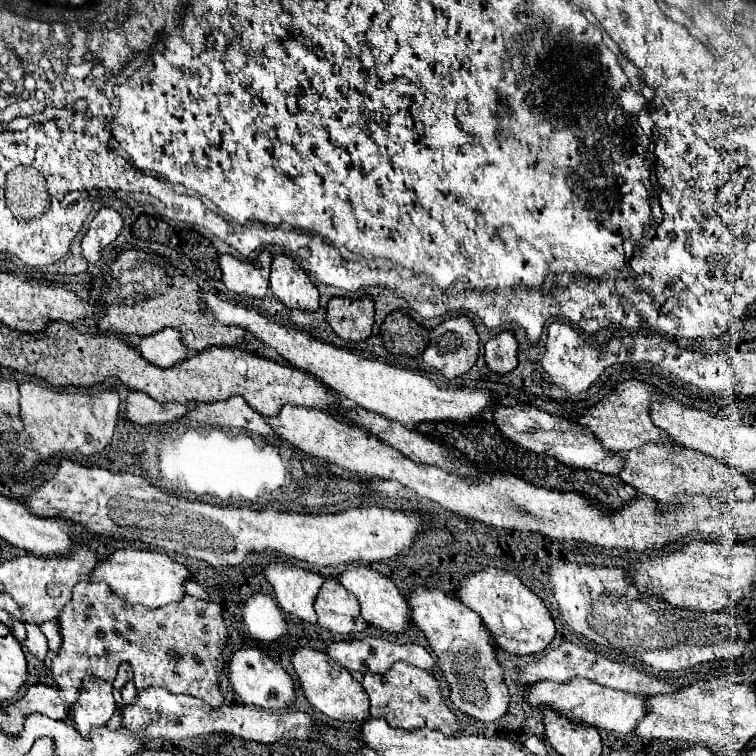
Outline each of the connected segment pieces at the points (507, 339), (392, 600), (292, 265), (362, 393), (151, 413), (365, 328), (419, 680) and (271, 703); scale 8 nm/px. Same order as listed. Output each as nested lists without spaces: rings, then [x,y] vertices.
[[[511,331],[499,333],[485,345],[485,363],[487,367],[497,373],[505,375],[517,367],[517,341]]]
[[[349,567],[345,573],[339,575],[339,583],[359,599],[361,615],[369,625],[375,625],[387,633],[403,633],[409,627],[411,607],[407,603],[407,597],[397,589],[397,585],[389,577],[369,567]]]
[[[275,255],[271,267],[273,297],[279,299],[285,307],[317,311],[319,309],[319,291],[307,277],[307,273],[287,255]]]
[[[203,293],[203,301],[213,309],[215,319],[221,321],[223,325],[245,327],[247,333],[251,333],[255,339],[273,347],[281,357],[285,357],[297,369],[303,369],[303,371],[309,371],[311,375],[315,375],[319,381],[329,385],[333,391],[337,391],[343,399],[349,399],[353,405],[359,405],[367,411],[385,415],[391,421],[399,421],[409,427],[425,423],[425,421],[469,423],[473,419],[479,419],[479,415],[483,413],[485,407],[491,407],[491,409],[495,407],[489,391],[481,391],[481,389],[473,389],[473,387],[465,387],[465,389],[457,389],[457,391],[451,391],[451,389],[443,391],[433,381],[429,381],[427,377],[423,377],[419,373],[353,355],[335,345],[317,341],[299,329],[287,329],[287,327],[259,315],[255,309],[247,309],[243,305],[223,301],[223,299],[215,297],[213,293]]]
[[[129,391],[127,395],[127,417],[137,425],[149,425],[149,423],[173,423],[185,417],[183,413],[191,411],[197,403],[159,403],[143,391]]]
[[[333,297],[327,305],[327,321],[339,337],[365,341],[373,327],[373,301],[369,297]]]
[[[395,663],[387,673],[375,675],[365,673],[363,677],[363,689],[367,691],[371,699],[371,717],[385,719],[395,729],[415,731],[415,729],[435,729],[443,735],[453,735],[459,729],[457,715],[447,705],[445,697],[441,695],[441,687],[435,681],[435,677],[423,669],[417,669],[409,663]]]
[[[239,649],[229,663],[229,681],[235,693],[245,705],[257,705],[261,709],[287,709],[295,703],[295,681],[291,675],[259,649]]]

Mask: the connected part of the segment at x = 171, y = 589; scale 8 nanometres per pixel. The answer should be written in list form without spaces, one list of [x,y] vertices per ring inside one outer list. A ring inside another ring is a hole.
[[[121,549],[121,551],[115,551],[111,557],[103,559],[95,567],[91,581],[105,581],[111,587],[111,591],[123,597],[127,603],[141,603],[145,607],[157,609],[167,603],[181,601],[185,597],[183,583],[189,581],[191,577],[193,577],[191,569],[187,569],[177,561],[171,561],[171,557],[165,553]]]

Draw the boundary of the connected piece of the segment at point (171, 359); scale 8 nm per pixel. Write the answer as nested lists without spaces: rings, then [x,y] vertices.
[[[163,329],[153,335],[141,337],[137,351],[153,365],[171,367],[187,357],[187,347],[181,343],[181,335],[175,329]]]

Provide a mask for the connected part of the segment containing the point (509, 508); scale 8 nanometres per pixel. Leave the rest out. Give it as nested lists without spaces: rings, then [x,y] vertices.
[[[283,405],[277,417],[263,417],[269,427],[293,447],[301,449],[307,455],[317,459],[331,461],[347,471],[365,473],[381,479],[395,479],[403,487],[417,491],[421,497],[439,503],[445,509],[451,509],[457,515],[471,517],[483,521],[487,525],[533,531],[545,537],[555,539],[575,539],[585,541],[597,547],[617,547],[631,551],[645,549],[661,549],[665,545],[683,545],[701,537],[703,541],[719,543],[721,537],[729,539],[731,527],[727,527],[727,505],[711,501],[707,497],[689,497],[681,507],[661,505],[651,497],[639,495],[635,501],[625,505],[623,509],[609,513],[595,505],[591,505],[579,493],[555,493],[549,489],[539,489],[527,485],[527,481],[519,481],[519,477],[503,475],[503,473],[483,473],[481,483],[469,483],[467,479],[455,477],[451,473],[443,473],[439,467],[417,465],[411,459],[399,455],[395,449],[385,445],[373,435],[367,435],[355,427],[343,425],[329,417],[325,411]]]

